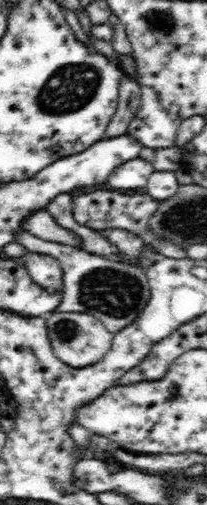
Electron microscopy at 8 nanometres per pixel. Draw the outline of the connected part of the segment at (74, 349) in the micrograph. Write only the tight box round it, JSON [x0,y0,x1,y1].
[46,312,114,369]

